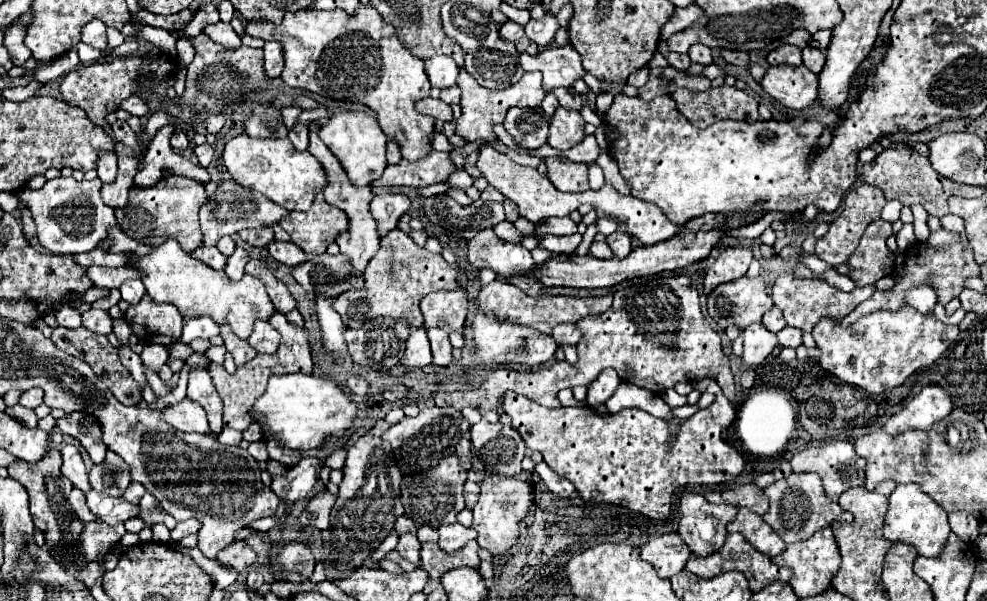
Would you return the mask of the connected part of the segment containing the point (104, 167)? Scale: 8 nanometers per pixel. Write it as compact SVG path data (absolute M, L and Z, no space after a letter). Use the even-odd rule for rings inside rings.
M99 153L97 173L99 173L99 179L103 183L115 181L115 175L117 175L117 157L115 157L115 153Z

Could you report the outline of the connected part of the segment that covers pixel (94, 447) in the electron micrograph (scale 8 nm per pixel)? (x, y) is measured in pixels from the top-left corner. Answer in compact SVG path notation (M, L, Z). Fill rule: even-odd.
M69 413L57 421L57 427L61 429L61 433L77 439L85 447L85 451L89 453L93 463L101 463L105 459L107 447L101 443L103 441L101 427L99 427L99 423L95 423L95 419L91 419L91 415Z

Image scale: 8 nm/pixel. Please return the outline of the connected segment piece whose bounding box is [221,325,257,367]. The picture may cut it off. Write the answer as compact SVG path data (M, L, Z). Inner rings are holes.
M221 325L221 337L225 339L225 347L227 347L227 351L235 357L235 365L237 365L237 367L245 365L247 361L251 361L251 359L257 355L257 353L253 351L253 347L251 347L247 341L239 339L239 337L231 331L231 327Z

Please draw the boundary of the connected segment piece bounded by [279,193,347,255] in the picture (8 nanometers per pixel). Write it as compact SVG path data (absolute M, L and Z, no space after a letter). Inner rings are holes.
M319 193L311 205L309 211L303 213L289 213L291 219L287 219L287 223L279 223L291 237L293 243L297 247L301 247L307 255L321 255L327 251L327 245L335 241L335 237L343 231L347 231L347 215L343 215L343 211L327 205L327 201L323 199L323 193Z

